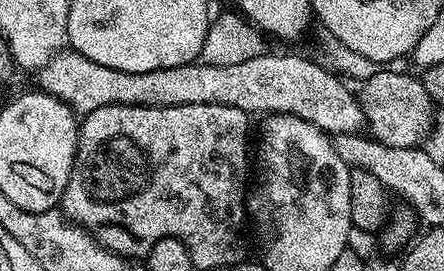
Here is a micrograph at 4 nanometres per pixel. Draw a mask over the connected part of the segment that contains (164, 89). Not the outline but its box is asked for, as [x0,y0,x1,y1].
[38,51,365,135]

